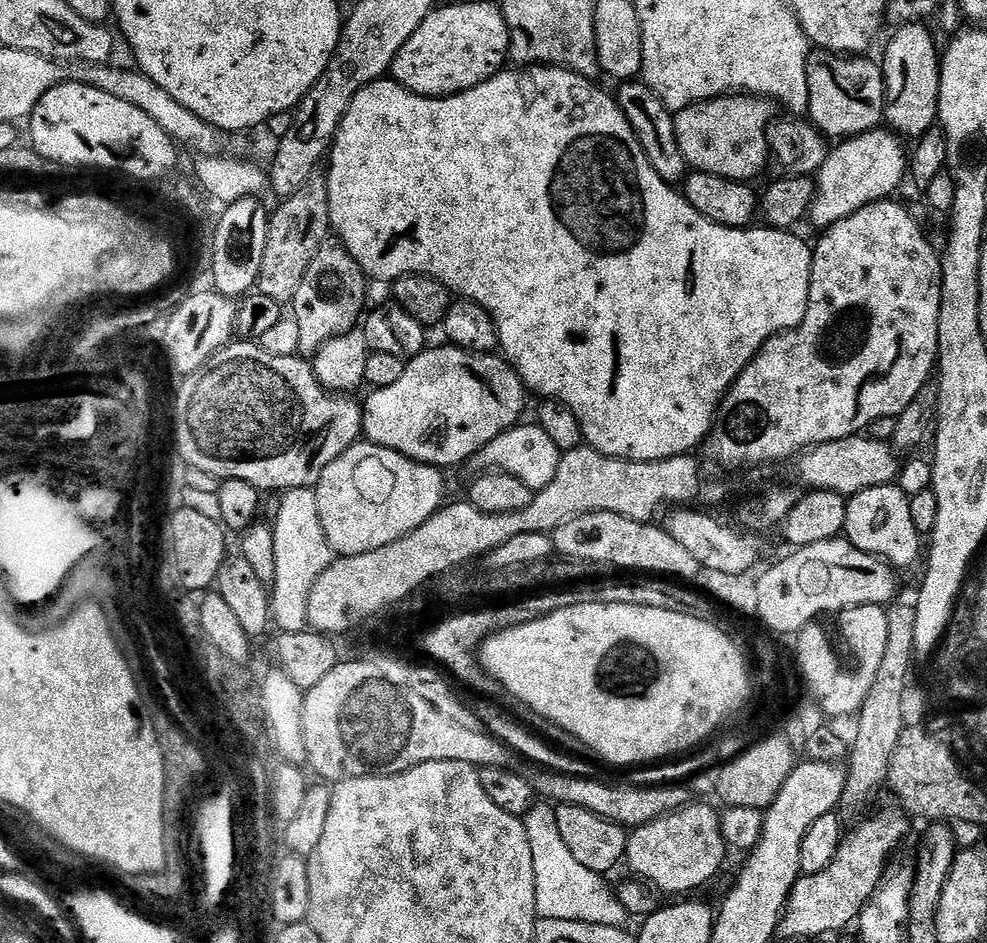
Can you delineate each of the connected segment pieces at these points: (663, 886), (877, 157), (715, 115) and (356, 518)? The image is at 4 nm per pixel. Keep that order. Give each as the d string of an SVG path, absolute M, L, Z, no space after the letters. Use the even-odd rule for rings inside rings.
M692 802L688 804L687 807L681 808L680 811L672 812L666 816L658 817L654 821L646 825L642 825L635 829L628 837L628 851L626 853L626 864L629 864L642 879L648 884L653 884L660 892L688 892L684 894L692 894L695 888L700 888L703 886L707 880L712 880L720 872L720 867L724 864L724 852L726 853L726 845L724 842L724 834L722 832L721 826L721 813L719 811L715 812L708 804L697 804L697 802Z
M875 130L845 139L829 151L818 171L818 187L814 201L818 229L828 229L866 205L887 200L893 195L891 192L906 180L906 173L910 168L906 148L904 152L900 143L902 140L899 135L888 130Z
M721 94L711 100L701 100L686 106L681 112L675 113L676 137L689 169L709 172L727 180L755 181L755 176L770 164L768 104L767 99L751 94Z
M353 444L326 466L320 481L314 485L318 514L329 546L340 556L366 554L418 530L445 503L444 476L441 469L417 464L381 444Z

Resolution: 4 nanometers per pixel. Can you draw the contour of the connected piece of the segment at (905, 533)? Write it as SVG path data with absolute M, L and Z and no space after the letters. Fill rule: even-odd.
M895 483L883 484L855 492L847 497L846 526L843 535L849 544L871 556L879 556L893 569L912 568L922 560L920 532L912 517L913 501Z

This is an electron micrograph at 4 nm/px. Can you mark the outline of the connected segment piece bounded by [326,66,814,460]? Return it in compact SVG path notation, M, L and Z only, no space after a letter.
M532 66L532 67L529 67L529 68L528 68L528 69L527 69L527 70L520 70L520 71L524 71L524 72L508 72L508 71L509 71L509 70L501 70L501 71L499 71L499 72L497 72L497 73L496 73L496 75L494 75L494 76L492 76L492 77L491 77L491 78L489 78L489 80L487 80L487 81L486 81L486 82L482 82L482 83L481 83L481 84L479 84L479 85L478 85L478 86L474 86L474 87L473 87L473 88L471 88L471 89L470 89L470 90L466 90L466 91L465 91L465 92L459 92L459 94L457 94L457 96L441 96L441 97L439 97L439 98L437 98L437 97L435 97L435 96L420 96L420 95L418 95L418 93L417 93L417 92L412 92L412 91L410 91L410 90L409 90L409 88L404 88L404 87L402 87L402 86L401 86L401 84L398 84L398 83L396 83L396 81L395 81L395 80L393 80L393 79L391 79L391 78L381 78L381 79L379 79L379 80L375 80L375 82L373 82L373 84L367 84L367 86L365 86L365 88L364 88L364 89L363 89L363 90L362 90L362 91L361 91L361 92L359 92L359 94L358 94L358 95L357 95L357 96L356 96L356 97L354 97L354 98L353 98L353 99L352 99L352 101L351 101L351 102L350 102L350 106L349 106L349 107L348 107L348 112L347 112L347 114L346 114L346 115L345 115L345 116L344 116L344 120L343 120L343 121L342 121L342 122L341 122L341 123L340 123L340 126L339 126L339 128L337 128L337 130L336 130L336 139L335 139L335 140L333 140L333 142L332 142L332 146L331 146L331 149L330 149L330 161L331 161L331 160L332 160L332 169L330 169L330 170L329 170L329 172L328 172L328 174L326 174L326 180L327 180L327 183L328 183L328 190L329 190L329 218L330 218L330 220L331 220L331 227L332 227L332 228L333 228L333 229L334 229L334 232L335 232L335 235L336 235L336 236L337 236L337 234L338 234L338 235L340 235L340 236L341 236L341 238L342 238L342 239L344 239L344 240L341 240L341 241L342 241L342 244L343 244L343 247L345 247L345 248L347 248L347 250L348 250L348 253L349 253L349 254L351 254L351 256L353 256L353 258L355 258L355 259L356 259L356 261L357 261L357 262L358 262L358 266L359 266L359 267L360 267L360 268L361 268L361 269L362 269L362 270L363 270L363 271L364 271L364 275L365 275L365 277L368 277L368 278L371 278L371 279L372 279L372 280L373 280L373 281L375 281L375 280L374 280L374 279L376 279L376 280L389 280L389 282L395 282L395 281L398 281L398 280L401 280L401 278L402 278L402 277L403 277L403 276L433 276L433 277L434 277L434 278L435 278L435 279L436 279L436 280L441 280L441 281L442 281L442 283L443 283L443 284L445 284L445 285L446 285L446 287L447 287L447 288L449 288L449 290L455 290L455 291L456 291L456 292L457 292L457 293L459 293L459 292L458 292L458 291L460 291L460 293L459 293L459 295L460 295L460 296L461 296L461 297L463 297L463 299L466 299L466 300L473 300L473 301L474 301L474 302L478 302L478 303L479 303L479 304L480 304L480 305L481 305L481 306L483 306L483 307L484 307L484 308L485 308L485 309L486 309L486 311L487 311L487 312L488 312L488 313L490 313L490 315L492 315L492 317L493 317L493 318L494 318L494 322L495 322L495 323L496 323L496 329L497 329L497 330L498 330L498 334L499 334L499 335L500 335L500 348L501 348L501 349L503 349L503 351L504 351L504 352L505 352L505 353L506 353L506 356L507 356L507 359L508 359L508 360L509 360L509 361L510 361L510 363L511 363L511 365L512 365L512 367L513 367L513 368L515 368L515 369L516 369L516 371L517 371L517 372L519 372L519 373L520 373L520 379L521 379L521 380L523 380L523 381L524 381L524 386L525 386L525 389L527 389L527 391L528 391L528 392L529 392L529 393L532 393L532 392L537 392L537 394L538 394L538 395L540 395L540 398L551 398L551 399L553 399L553 400L561 400L561 402L562 402L562 403L563 403L563 404L568 404L568 405L569 405L569 406L571 406L571 408L572 408L572 409L573 409L573 410L574 410L574 414L575 414L575 415L576 415L576 416L577 416L577 418L578 418L578 419L579 419L579 420L580 420L580 423L581 423L581 424L583 424L583 425L584 425L584 438L585 438L585 441L587 441L587 443L588 443L588 444L589 444L589 445L591 445L591 447L593 447L593 448L596 448L596 449L598 449L598 450L599 450L599 451L600 451L600 452L601 452L601 454L602 454L602 455L604 455L604 456L613 456L613 457L614 457L614 458L618 458L618 459L619 459L619 460L669 460L669 459L670 459L670 458L674 458L674 457L675 457L675 456L683 456L683 455L685 455L685 454L692 454L692 453L695 453L695 451L694 451L694 450L695 450L695 448L696 448L696 447L698 447L698 446L699 446L699 444L700 444L700 443L702 443L702 442L703 442L703 440L704 440L704 439L706 439L706 438L707 438L707 436L708 436L708 431L710 431L710 430L711 430L711 428L712 428L712 423L714 423L714 425L715 425L715 424L716 424L716 423L717 423L717 420L718 420L718 415L719 415L719 412L720 412L720 407L721 407L721 404L722 404L722 403L723 403L723 400L724 400L724 399L725 399L725 397L726 397L726 395L727 395L727 393L728 393L728 391L729 391L729 389L730 389L730 387L731 387L731 386L732 386L732 385L733 385L733 384L734 384L734 383L735 383L735 381L737 381L737 379L738 379L738 377L740 377L740 376L741 376L741 375L742 375L742 373L743 373L743 371L745 371L745 369L747 369L747 367L748 367L748 365L749 365L749 364L750 364L750 363L751 363L751 361L753 361L753 359L755 359L755 358L757 358L757 356L758 356L758 355L759 355L759 354L760 354L760 353L761 353L761 352L762 352L762 351L763 351L763 350L764 350L764 349L765 349L765 346L766 346L766 345L767 345L767 342L768 342L768 341L769 341L769 339L771 339L771 338L772 338L772 337L773 337L773 336L775 336L775 335L779 335L779 334L780 334L780 333L783 333L783 332L784 332L784 331L790 331L790 330L792 330L792 329L794 329L794 328L797 328L797 327L799 327L799 325L801 325L801 323L803 323L803 321L805 321L805 319L806 319L806 316L807 316L807 312L808 312L808 308L809 308L809 294L810 294L810 282L811 282L811 281L812 281L812 274L813 274L813 254L814 254L814 250L813 250L813 247L812 247L812 246L811 246L811 243L810 243L810 242L809 242L809 244L808 244L808 243L807 243L807 242L806 242L806 241L804 241L804 240L802 240L802 239L801 239L801 238L800 238L800 237L798 237L798 236L796 236L796 235L794 235L794 234L796 234L796 233L794 233L794 232L793 232L793 231L790 231L790 230L787 230L787 231L785 231L785 230L777 230L777 229L773 229L773 228L771 228L771 227L769 227L769 226L761 226L761 227L762 227L762 228L756 228L756 227L757 227L757 226L749 226L749 227L747 227L747 228L732 228L732 227L724 227L724 226L722 226L722 225L721 225L721 224L718 224L718 223L714 223L714 222L713 222L713 221L712 221L712 220L710 220L710 219L708 219L708 218L706 218L706 217L705 217L705 216L704 216L704 215L702 215L702 214L700 214L700 212L698 212L698 210L696 210L696 208L694 208L694 206L692 206L692 205L690 205L690 203L689 203L689 202L688 202L688 200L687 200L687 198L685 198L685 196L684 196L684 195L682 195L682 194L681 194L681 193L680 193L680 192L679 192L679 191L677 191L677 189L676 189L676 188L675 188L675 187L673 187L673 185L670 185L670 184L667 184L667 182L665 182L665 181L664 181L664 180L663 180L663 178L662 178L662 177L661 177L661 176L660 176L660 175L659 175L659 174L658 174L658 173L657 173L657 172L656 172L656 171L655 171L655 170L654 170L654 166L653 166L653 165L652 165L652 163L651 163L651 162L650 162L650 158L649 158L649 157L648 157L648 156L647 156L647 155L646 155L646 153L645 153L645 152L644 152L644 150L643 150L643 148L642 148L642 146L641 146L641 145L640 145L640 142L639 142L639 139L638 139L638 137L636 137L636 131L635 131L635 129L633 129L633 128L632 128L632 126L631 126L631 124L630 124L630 122L629 122L629 121L628 121L628 119L627 119L627 117L625 117L625 116L624 116L624 111L622 111L622 110L621 110L621 108L620 108L620 105L619 105L619 103L617 103L617 101L616 101L616 100L615 100L615 99L613 99L613 97L612 97L612 100L611 100L611 98L610 98L610 97L608 97L608 96L607 96L607 94L606 94L606 93L604 93L604 92L603 92L603 90L602 90L602 89L600 89L600 88L599 88L599 86L598 86L598 85L596 85L596 84L592 84L592 83L596 83L596 82L593 82L593 81L592 81L592 80L591 80L591 79L589 79L589 77L586 77L586 76L581 76L581 75L580 75L580 73L578 73L578 72L573 72L573 71L571 71L571 70L569 70L569 69L567 69L567 68L565 68L565 67L563 67L563 66Z

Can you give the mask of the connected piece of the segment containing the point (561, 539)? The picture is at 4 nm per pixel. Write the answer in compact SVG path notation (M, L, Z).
M587 512L558 526L551 537L557 553L569 560L606 562L613 569L633 568L636 572L665 572L691 581L698 572L698 558L672 537L667 527L656 527L613 512Z

